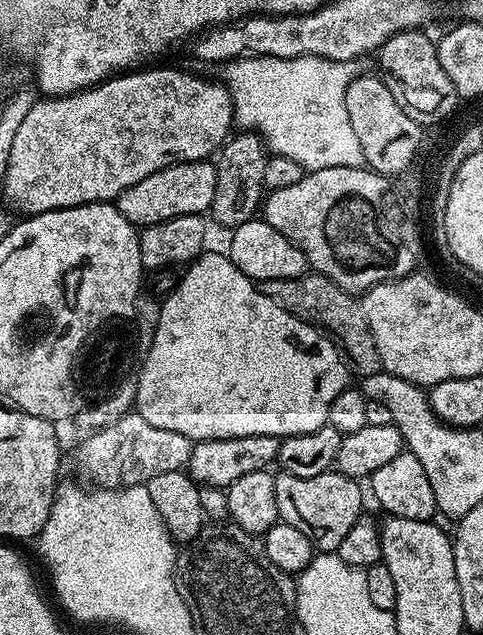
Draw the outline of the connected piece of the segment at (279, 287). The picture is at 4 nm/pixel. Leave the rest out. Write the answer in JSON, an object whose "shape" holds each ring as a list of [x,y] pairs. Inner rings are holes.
{"shape":[[[305,273],[293,279],[265,279],[259,288],[270,301],[284,310],[284,314],[298,317],[311,330],[324,334],[324,338],[340,350],[341,360],[347,363],[349,372],[356,374],[357,371],[358,376],[365,377],[381,370],[380,354],[374,345],[374,337],[353,292],[343,291],[334,281],[315,273]]]}

